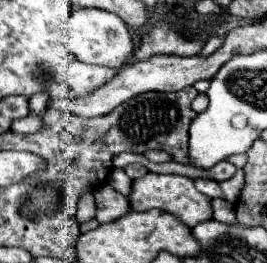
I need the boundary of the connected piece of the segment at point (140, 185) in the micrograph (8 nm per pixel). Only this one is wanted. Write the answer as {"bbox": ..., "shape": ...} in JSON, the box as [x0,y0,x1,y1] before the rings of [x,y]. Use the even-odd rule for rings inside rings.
{"bbox":[129,172,213,228],"shape":[[[151,172],[145,174],[143,178],[133,182],[133,192],[129,196],[129,202],[135,212],[147,212],[151,208],[159,208],[177,216],[181,222],[185,222],[191,228],[213,218],[211,198],[205,198],[205,194],[201,194],[195,188],[195,182],[191,178],[177,174],[151,174]]]}

